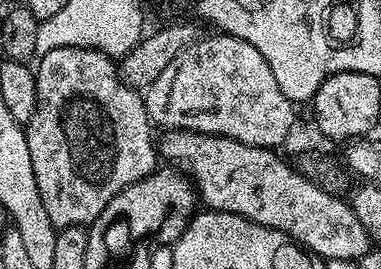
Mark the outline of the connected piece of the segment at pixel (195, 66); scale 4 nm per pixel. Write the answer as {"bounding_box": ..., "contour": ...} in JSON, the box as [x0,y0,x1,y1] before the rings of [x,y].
{"bounding_box":[144,35,295,149],"contour":[[[214,35],[203,36],[194,45],[188,46],[156,75],[156,79],[144,90],[146,113],[155,126],[162,125],[166,129],[194,129],[198,133],[218,133],[221,137],[231,137],[245,145],[255,145],[265,149],[274,149],[286,141],[290,128],[294,125],[295,102],[280,91],[280,83],[276,83],[276,75],[272,67],[252,47],[252,43],[244,43],[239,37]]]}

